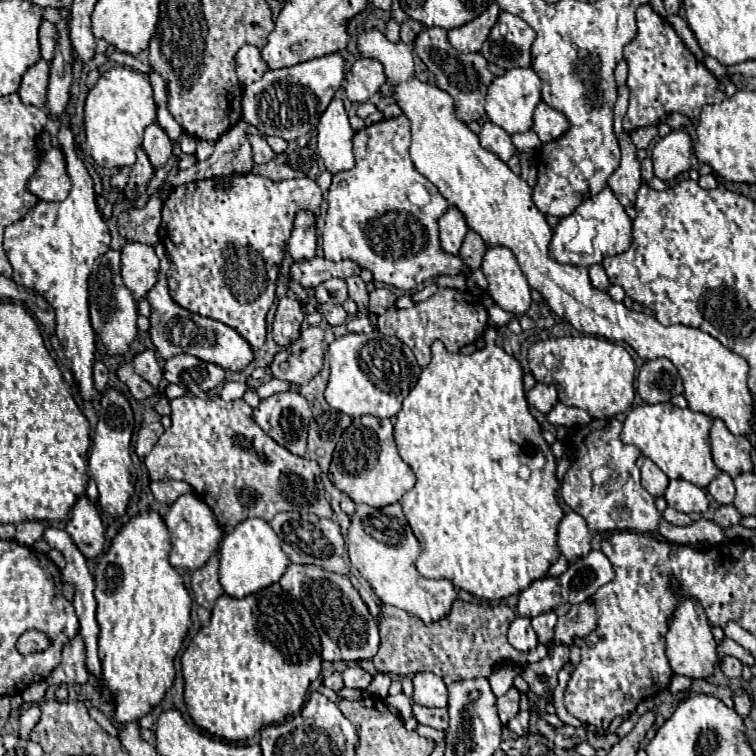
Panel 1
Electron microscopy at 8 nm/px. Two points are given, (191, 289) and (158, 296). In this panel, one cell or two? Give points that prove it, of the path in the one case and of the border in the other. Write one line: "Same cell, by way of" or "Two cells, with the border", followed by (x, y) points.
Two cells, with the border (168, 254), (172, 265), (166, 276), (168, 276), (168, 290), (174, 302), (183, 306), (186, 310), (190, 310), (190, 312), (217, 320)

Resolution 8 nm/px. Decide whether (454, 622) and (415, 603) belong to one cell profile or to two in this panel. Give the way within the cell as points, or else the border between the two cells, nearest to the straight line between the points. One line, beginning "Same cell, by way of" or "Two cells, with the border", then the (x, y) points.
Two cells, with the border (380, 604), (401, 608), (408, 612), (408, 614), (416, 616), (417, 619), (421, 620), (421, 623), (433, 624), (448, 616), (454, 602), (458, 599)

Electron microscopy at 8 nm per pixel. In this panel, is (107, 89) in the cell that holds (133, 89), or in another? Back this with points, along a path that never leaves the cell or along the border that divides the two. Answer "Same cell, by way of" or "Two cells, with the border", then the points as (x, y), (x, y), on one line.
Same cell, by way of (120, 89)

